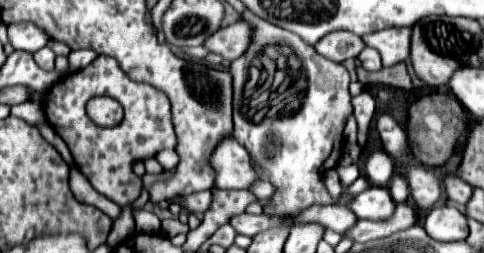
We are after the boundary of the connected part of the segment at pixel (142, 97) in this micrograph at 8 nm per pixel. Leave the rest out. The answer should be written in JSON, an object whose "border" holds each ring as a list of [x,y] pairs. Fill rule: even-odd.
{"border":[[[100,55],[88,67],[56,81],[42,99],[42,109],[48,123],[68,145],[74,163],[96,191],[106,195],[120,207],[126,207],[141,194],[142,179],[133,172],[134,162],[156,157],[162,149],[176,147],[176,135],[170,121],[168,97],[152,85],[134,83],[124,75],[112,57]],[[96,95],[114,97],[124,107],[124,119],[116,127],[98,127],[86,115],[86,103]]]}

